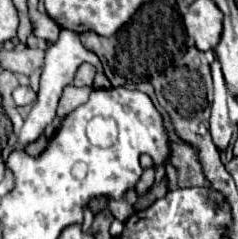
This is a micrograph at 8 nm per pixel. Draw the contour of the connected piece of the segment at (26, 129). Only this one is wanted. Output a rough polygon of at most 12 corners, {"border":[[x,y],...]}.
{"border":[[62,30],[46,50],[38,100],[18,136],[22,150],[56,118],[82,62],[102,72],[80,36]]}

